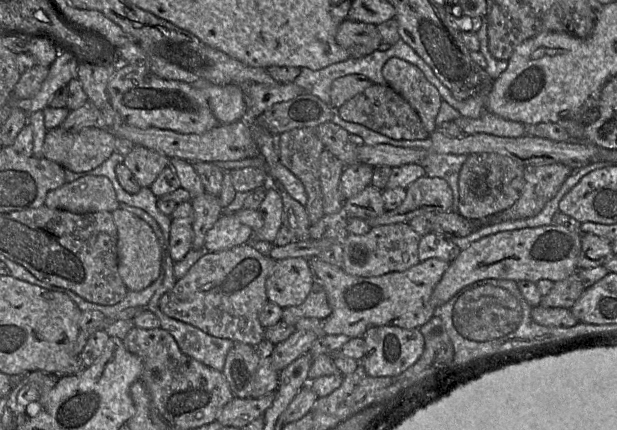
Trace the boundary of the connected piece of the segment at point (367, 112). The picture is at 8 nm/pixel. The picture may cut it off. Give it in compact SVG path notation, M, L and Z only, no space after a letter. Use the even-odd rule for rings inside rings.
M373 83L336 110L345 121L361 124L395 140L423 140L430 137L412 106L388 84Z

